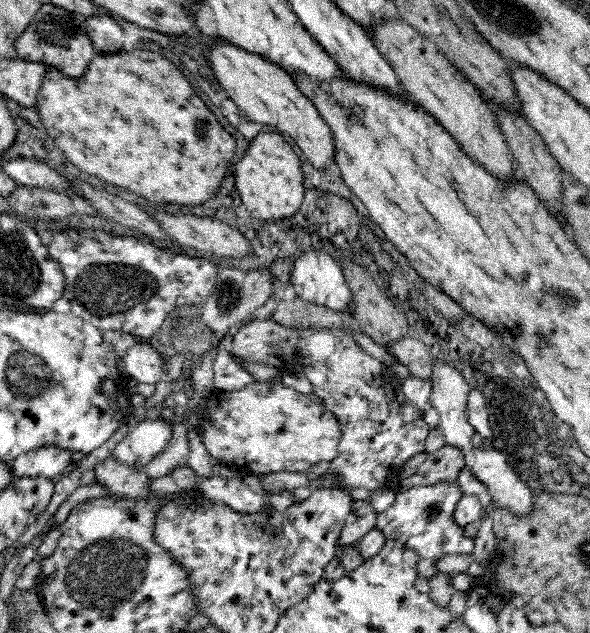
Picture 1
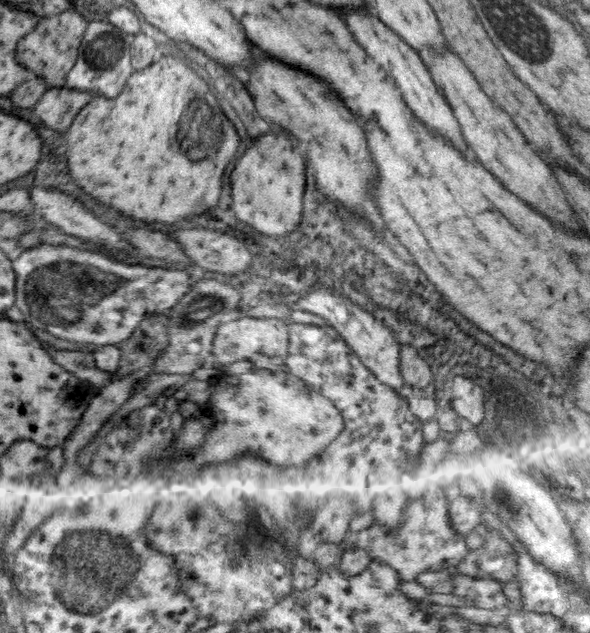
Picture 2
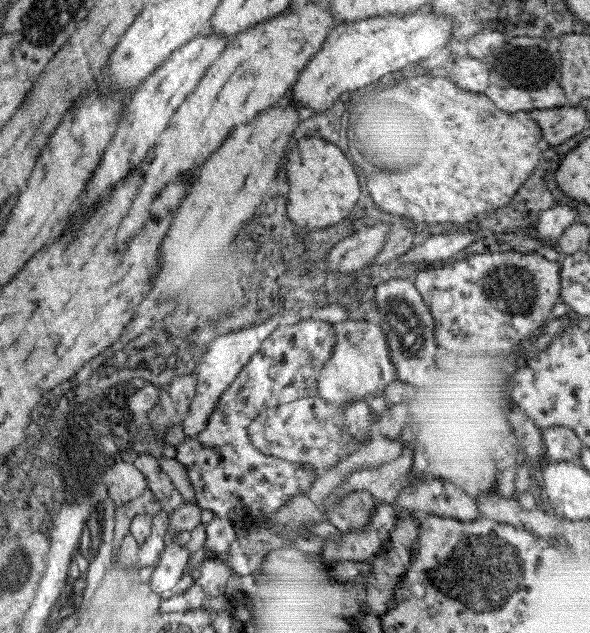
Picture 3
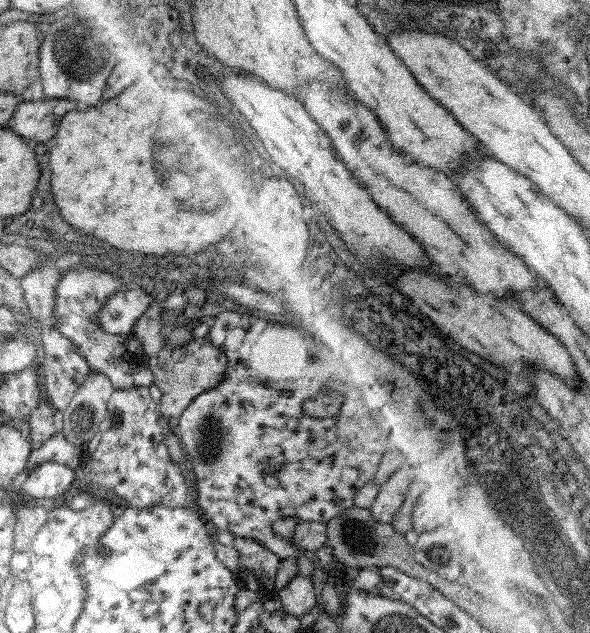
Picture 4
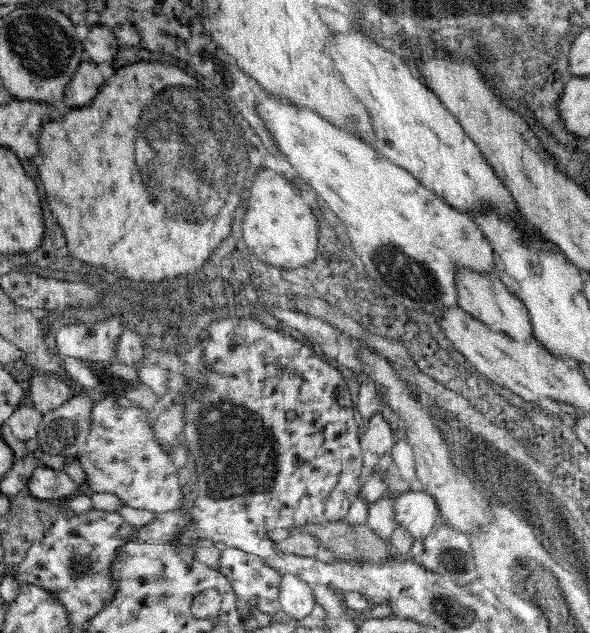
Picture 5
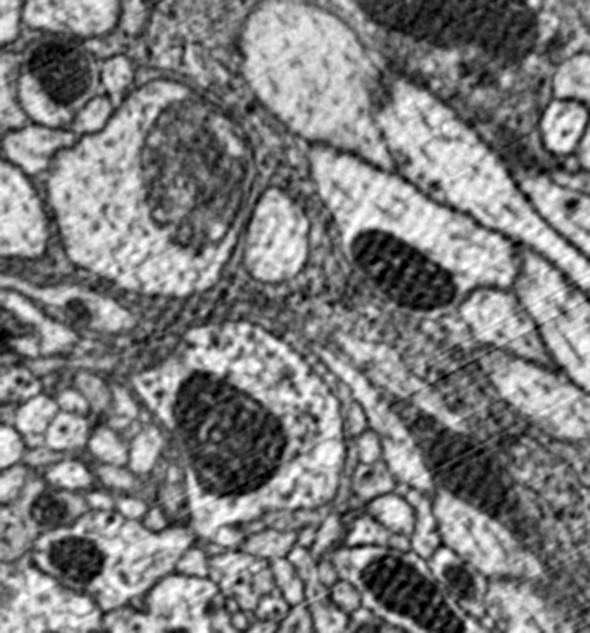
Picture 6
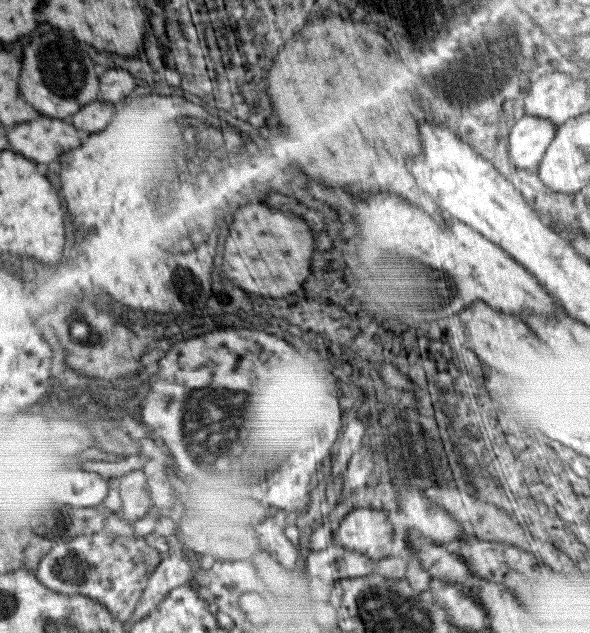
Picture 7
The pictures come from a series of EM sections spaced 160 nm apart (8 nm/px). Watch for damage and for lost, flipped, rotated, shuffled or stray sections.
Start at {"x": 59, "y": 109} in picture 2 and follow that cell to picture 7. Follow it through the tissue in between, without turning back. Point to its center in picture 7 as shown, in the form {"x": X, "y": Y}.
{"x": 39, "y": 142}

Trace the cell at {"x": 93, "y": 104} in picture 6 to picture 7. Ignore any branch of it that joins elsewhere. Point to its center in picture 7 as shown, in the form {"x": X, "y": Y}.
{"x": 92, "y": 117}

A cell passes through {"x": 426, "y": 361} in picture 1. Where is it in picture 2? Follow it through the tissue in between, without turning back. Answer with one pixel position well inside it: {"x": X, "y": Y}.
{"x": 413, "y": 370}

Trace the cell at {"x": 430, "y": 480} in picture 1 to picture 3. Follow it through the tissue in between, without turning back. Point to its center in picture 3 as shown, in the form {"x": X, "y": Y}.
{"x": 123, "y": 483}

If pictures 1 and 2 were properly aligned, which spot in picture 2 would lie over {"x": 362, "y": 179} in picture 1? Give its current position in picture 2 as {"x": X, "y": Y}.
{"x": 374, "y": 182}

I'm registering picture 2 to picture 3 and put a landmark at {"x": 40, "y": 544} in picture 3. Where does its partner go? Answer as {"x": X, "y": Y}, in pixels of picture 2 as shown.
{"x": 585, "y": 528}

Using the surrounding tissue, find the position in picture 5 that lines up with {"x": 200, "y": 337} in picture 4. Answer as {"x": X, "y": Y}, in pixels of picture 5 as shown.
{"x": 214, "y": 348}

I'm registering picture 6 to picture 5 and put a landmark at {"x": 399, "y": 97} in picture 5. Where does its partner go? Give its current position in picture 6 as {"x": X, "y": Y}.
{"x": 408, "y": 101}

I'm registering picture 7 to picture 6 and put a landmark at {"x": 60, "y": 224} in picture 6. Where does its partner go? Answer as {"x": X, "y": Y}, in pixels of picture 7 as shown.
{"x": 75, "y": 207}

